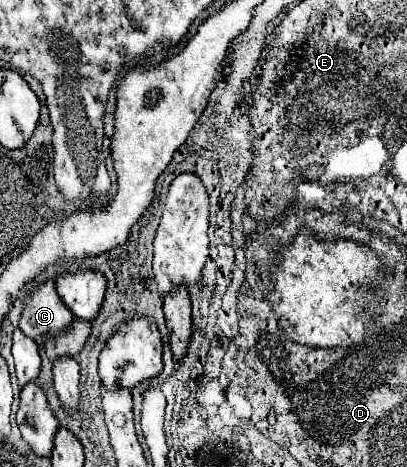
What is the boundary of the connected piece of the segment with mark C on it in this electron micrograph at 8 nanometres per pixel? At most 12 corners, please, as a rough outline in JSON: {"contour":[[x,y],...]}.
{"contour":[[54,281],[26,299],[20,329],[38,345],[64,333],[74,315]]}

